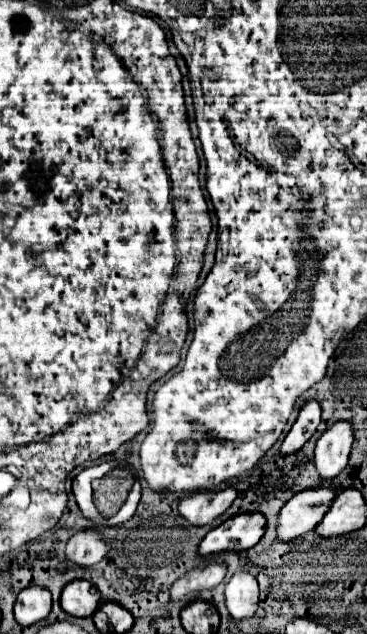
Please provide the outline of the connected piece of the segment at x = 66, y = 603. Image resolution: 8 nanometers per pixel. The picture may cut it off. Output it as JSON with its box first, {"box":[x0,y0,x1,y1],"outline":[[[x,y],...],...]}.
{"box":[61,581,99,617],"outline":[[[71,581],[61,593],[61,607],[73,617],[91,617],[99,609],[99,591],[89,581]]]}

